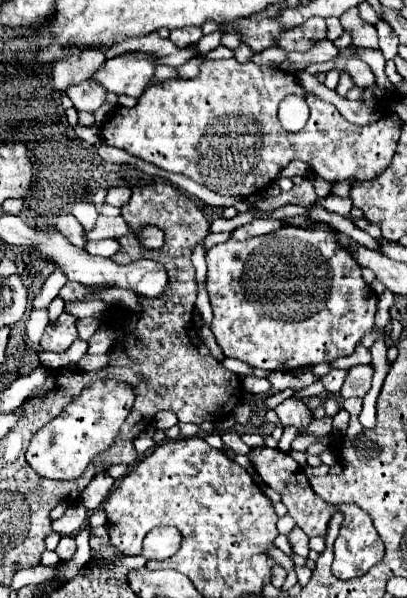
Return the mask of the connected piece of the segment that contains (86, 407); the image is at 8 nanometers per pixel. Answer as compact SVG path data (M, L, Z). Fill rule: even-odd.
M103 378L91 382L83 392L49 424L45 424L31 440L27 450L27 462L31 468L45 478L53 480L75 480L93 462L95 456L103 454L115 444L115 438L131 410L135 394L129 384ZM57 456L57 458L55 458Z

